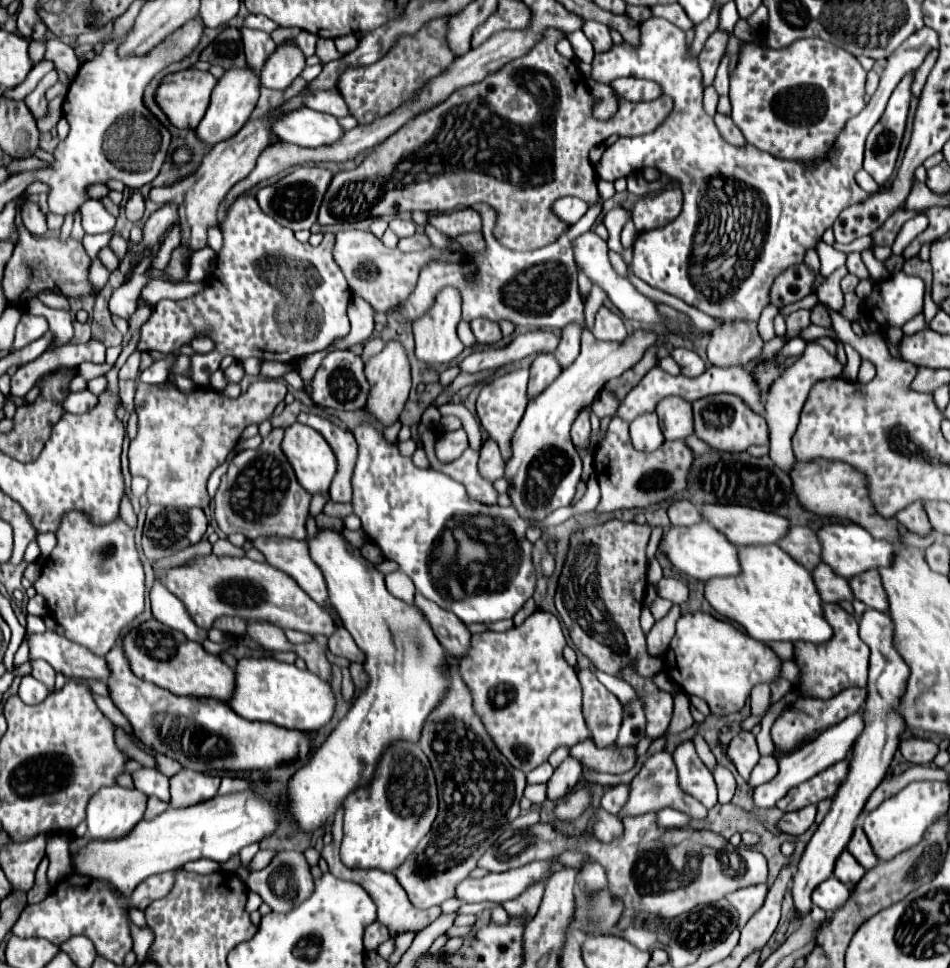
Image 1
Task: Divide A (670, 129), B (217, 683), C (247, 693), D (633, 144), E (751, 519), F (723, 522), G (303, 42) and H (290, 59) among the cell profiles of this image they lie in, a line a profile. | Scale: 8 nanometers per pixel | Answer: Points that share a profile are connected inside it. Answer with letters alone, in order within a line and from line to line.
A D
B
C
E F
G
H

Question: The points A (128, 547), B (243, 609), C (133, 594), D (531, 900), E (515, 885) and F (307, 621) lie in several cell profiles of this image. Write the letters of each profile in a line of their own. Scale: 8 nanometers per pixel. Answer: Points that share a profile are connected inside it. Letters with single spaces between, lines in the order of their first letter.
A C
B F
D
E

